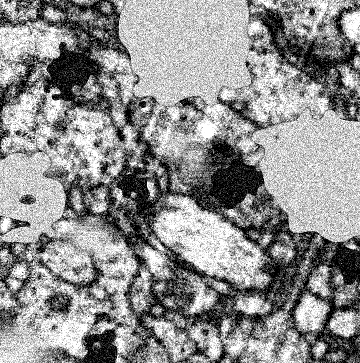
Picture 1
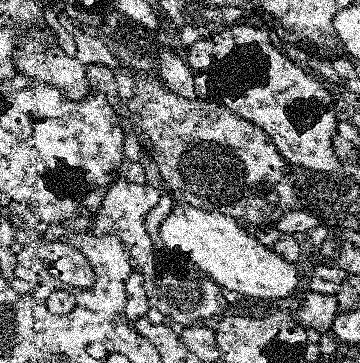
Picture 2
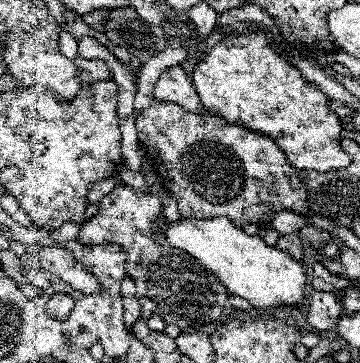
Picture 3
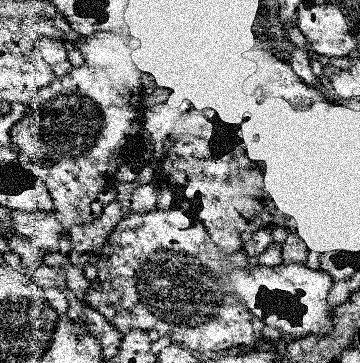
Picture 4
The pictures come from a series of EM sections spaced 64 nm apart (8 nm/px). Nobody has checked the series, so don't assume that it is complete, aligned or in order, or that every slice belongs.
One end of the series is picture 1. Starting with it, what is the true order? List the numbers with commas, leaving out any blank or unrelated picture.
1, 2, 3, 4

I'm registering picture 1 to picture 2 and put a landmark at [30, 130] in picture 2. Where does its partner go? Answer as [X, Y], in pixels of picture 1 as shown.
[30, 130]

